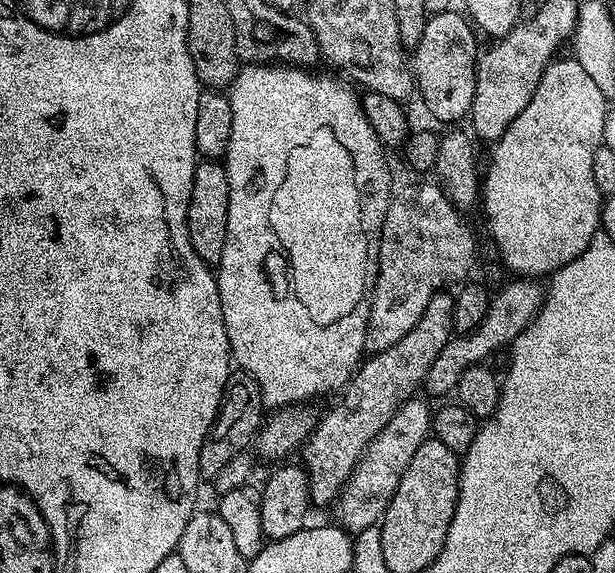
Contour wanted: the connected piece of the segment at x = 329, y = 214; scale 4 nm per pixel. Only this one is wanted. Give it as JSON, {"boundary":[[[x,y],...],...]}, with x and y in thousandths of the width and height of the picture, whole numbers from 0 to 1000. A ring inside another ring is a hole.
{"boundary":[[[398,112],[371,159],[376,182],[376,244],[363,277],[372,316],[372,368],[369,412],[358,457],[350,464],[356,524],[363,538],[363,565],[369,572],[372,614],[397,651],[408,654],[424,679],[424,700],[437,712],[462,712],[496,705],[501,695],[553,682],[580,651],[580,640],[595,616],[593,588],[600,564],[600,532],[607,522],[607,499],[613,492],[613,449],[620,424],[620,387],[633,361],[633,290],[626,284],[628,257],[610,237],[610,223],[593,201],[593,187],[574,166],[576,152],[553,134],[533,136],[528,129],[494,129],[483,112]]]}

